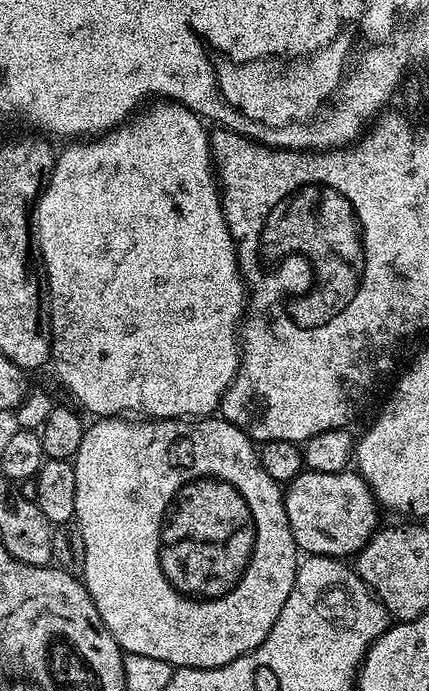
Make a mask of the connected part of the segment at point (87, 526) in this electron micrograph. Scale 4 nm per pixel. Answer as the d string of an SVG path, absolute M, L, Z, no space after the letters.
M100 418L95 422L89 423L84 430L82 446L78 446L74 457L74 482L78 482L76 491L76 514L74 524L80 527L80 540L84 543L84 573L82 579L106 630L118 642L121 652L130 655L145 655L151 658L160 658L164 662L171 664L173 669L178 668L221 668L234 658L242 654L252 652L274 630L274 622L278 622L278 614L282 614L282 606L286 606L286 598L290 598L290 590L294 590L294 578L298 567L298 549L294 542L294 534L290 534L290 522L286 518L286 506L284 505L284 493L281 485L276 483L266 470L262 470L260 465L260 453L257 445L251 436L248 436L238 426L234 426L223 418L185 418L183 420L154 420L151 418Z

